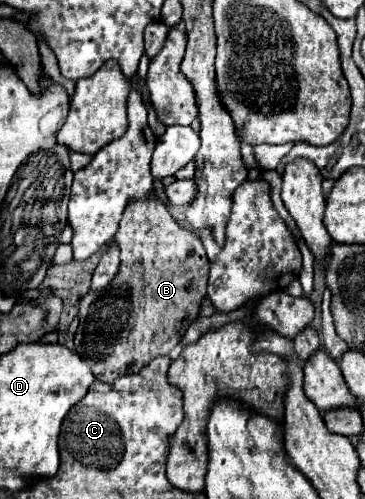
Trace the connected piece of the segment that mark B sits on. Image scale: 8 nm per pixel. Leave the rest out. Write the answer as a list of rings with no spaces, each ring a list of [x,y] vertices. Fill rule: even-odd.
[[[156,190],[148,198],[132,200],[122,216],[116,240],[122,250],[122,264],[112,282],[102,290],[90,290],[80,298],[80,328],[74,344],[84,356],[96,380],[110,382],[120,374],[142,370],[150,360],[168,356],[168,352],[182,340],[186,328],[198,318],[200,304],[206,296],[208,258],[200,238],[192,230],[182,230],[160,202]]]

